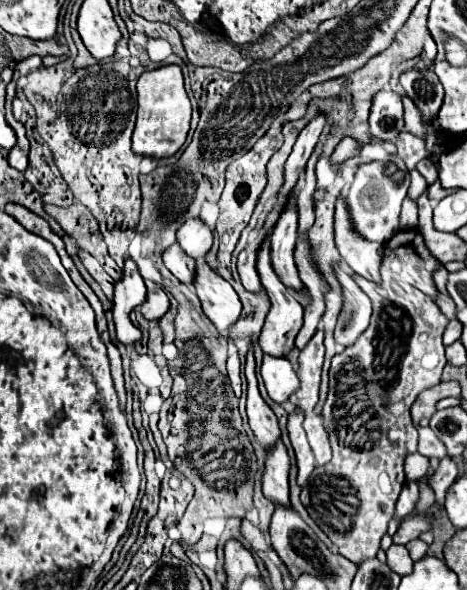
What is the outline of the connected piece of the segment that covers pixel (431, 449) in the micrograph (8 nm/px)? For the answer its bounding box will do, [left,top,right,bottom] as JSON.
[417,427,447,459]

